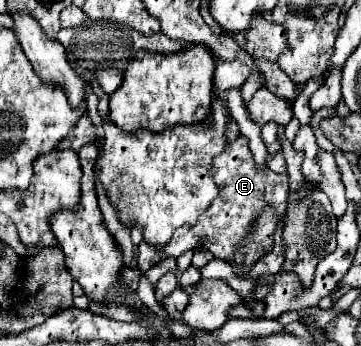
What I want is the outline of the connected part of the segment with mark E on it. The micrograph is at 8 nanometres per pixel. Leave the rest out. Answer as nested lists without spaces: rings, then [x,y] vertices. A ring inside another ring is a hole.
[[[239,136],[235,142],[231,142],[225,152],[215,156],[211,176],[215,184],[219,184],[219,196],[211,202],[211,206],[199,216],[197,224],[193,226],[183,226],[173,234],[169,244],[163,248],[155,246],[139,246],[137,248],[137,266],[141,272],[147,272],[151,266],[155,266],[163,258],[177,258],[179,254],[187,250],[197,250],[197,248],[207,248],[215,258],[233,260],[233,248],[241,244],[241,236],[245,236],[245,228],[249,228],[247,222],[255,220],[257,212],[265,208],[265,204],[273,204],[279,212],[285,212],[287,208],[287,194],[289,194],[289,178],[285,174],[275,174],[267,168],[259,170],[257,166],[247,166],[247,158],[251,156],[251,150],[247,146],[247,138]]]

